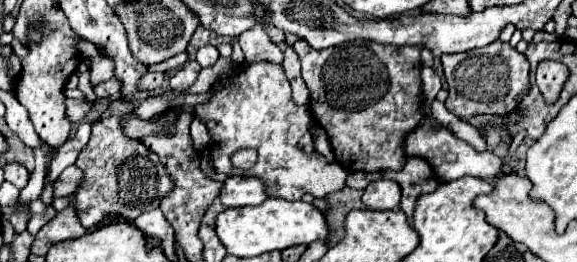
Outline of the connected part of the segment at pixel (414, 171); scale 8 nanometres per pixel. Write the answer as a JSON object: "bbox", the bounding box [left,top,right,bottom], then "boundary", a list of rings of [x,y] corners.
{"bbox":[382,157,440,220],"boundary":[[[408,157],[406,165],[400,171],[383,171],[382,177],[392,179],[400,185],[400,189],[402,189],[400,209],[410,220],[414,213],[416,197],[422,193],[430,193],[440,185],[440,181],[438,181],[438,177],[434,177],[434,171],[430,169],[428,161],[424,161],[420,157]]]}

